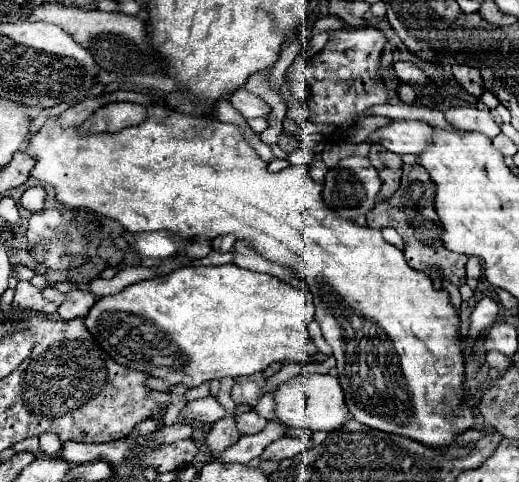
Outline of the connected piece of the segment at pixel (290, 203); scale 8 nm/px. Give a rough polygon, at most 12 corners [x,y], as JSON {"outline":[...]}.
{"outline":[[49,117],[67,209],[235,235],[307,281],[355,421],[449,455],[459,317],[381,231],[237,125]]}

